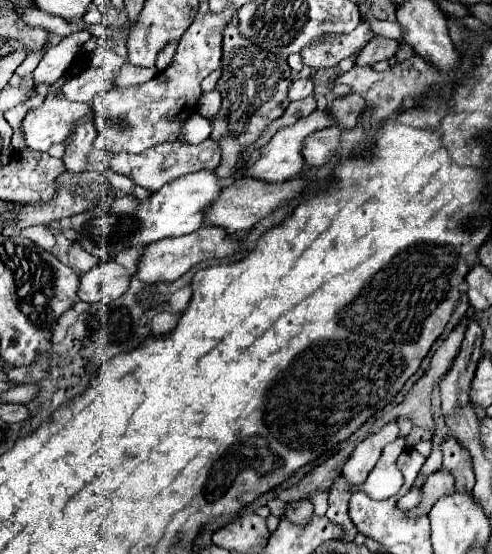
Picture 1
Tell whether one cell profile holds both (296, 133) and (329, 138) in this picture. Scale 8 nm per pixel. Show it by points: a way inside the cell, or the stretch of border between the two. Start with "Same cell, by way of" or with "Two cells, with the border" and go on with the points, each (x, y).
Two cells, with the border (307, 168), (301, 154), (305, 138), (307, 138), (309, 134), (312, 134), (317, 130), (328, 128), (330, 125), (334, 124)

